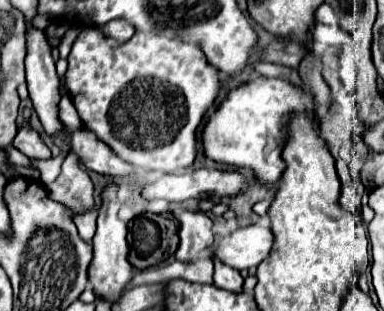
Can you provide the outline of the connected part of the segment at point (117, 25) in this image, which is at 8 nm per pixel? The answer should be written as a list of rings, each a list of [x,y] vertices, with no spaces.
[[[112,19],[110,23],[104,25],[106,35],[110,35],[110,39],[122,43],[124,39],[130,39],[134,35],[134,25],[124,21],[124,19]]]

